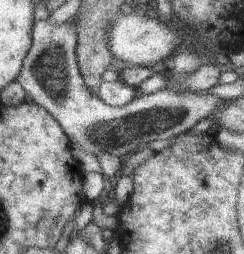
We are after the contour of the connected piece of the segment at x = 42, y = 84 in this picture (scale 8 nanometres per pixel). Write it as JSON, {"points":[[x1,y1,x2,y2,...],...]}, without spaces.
{"points":[[46,20,38,21,34,24,33,48,26,56,17,80,25,94,54,116,70,142,76,142,84,152,96,156,110,153,123,160,152,140,175,139,191,132,195,124,228,104,212,93,187,93,163,88,139,94,123,107,108,106,85,85,77,63,76,45,74,22,50,25]]}

